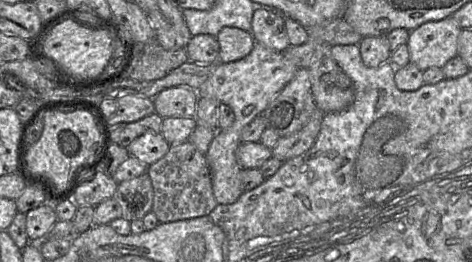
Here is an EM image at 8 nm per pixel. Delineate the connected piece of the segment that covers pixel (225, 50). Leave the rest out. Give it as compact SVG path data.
M223 27L216 36L219 43L219 62L229 63L246 57L256 41L250 32L236 27Z

